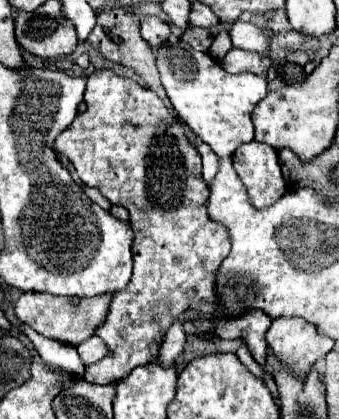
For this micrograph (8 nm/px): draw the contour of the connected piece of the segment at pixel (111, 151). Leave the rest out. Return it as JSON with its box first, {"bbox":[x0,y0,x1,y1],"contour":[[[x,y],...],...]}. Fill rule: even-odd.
{"bbox":[54,70,272,384],"contour":[[[96,70],[88,76],[84,102],[88,104],[88,110],[74,120],[74,126],[66,128],[56,138],[56,144],[54,144],[56,152],[68,156],[68,160],[74,164],[80,180],[86,186],[100,190],[100,194],[106,196],[112,204],[124,206],[130,212],[130,226],[134,232],[132,278],[122,292],[116,292],[112,296],[108,316],[104,324],[100,324],[100,328],[96,328],[94,332],[108,344],[110,354],[104,360],[86,366],[84,380],[94,384],[112,384],[128,376],[132,368],[148,364],[152,358],[156,336],[168,326],[172,326],[190,308],[210,314],[214,322],[214,332],[220,338],[226,338],[226,340],[242,338],[252,358],[260,366],[264,366],[266,350],[268,350],[264,334],[270,328],[272,320],[264,316],[264,312],[256,312],[256,310],[254,312],[248,310],[246,314],[236,316],[234,320],[220,316],[214,280],[216,280],[216,270],[220,262],[230,252],[230,234],[224,228],[224,224],[210,220],[208,210],[202,208],[204,202],[208,202],[210,190],[208,190],[208,184],[204,184],[202,180],[200,154],[184,136],[184,126],[170,114],[170,110],[164,106],[158,94],[140,86],[134,80],[116,76],[112,70]],[[88,132],[92,132],[92,140],[84,138],[84,134]]]}

